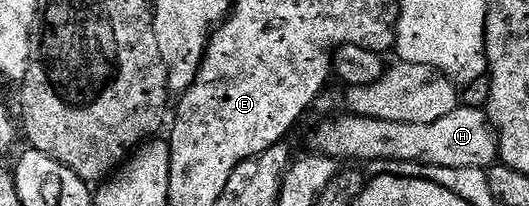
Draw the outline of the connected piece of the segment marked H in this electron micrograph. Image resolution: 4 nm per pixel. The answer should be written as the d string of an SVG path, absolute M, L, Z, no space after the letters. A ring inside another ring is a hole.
M458 106L447 114L447 118L439 118L439 122L387 122L366 116L344 114L338 120L326 119L317 128L313 136L313 144L322 156L330 156L332 160L394 160L395 162L415 162L416 164L430 164L451 170L467 170L468 168L484 168L486 170L498 163L497 134L489 124L488 115L477 108Z

